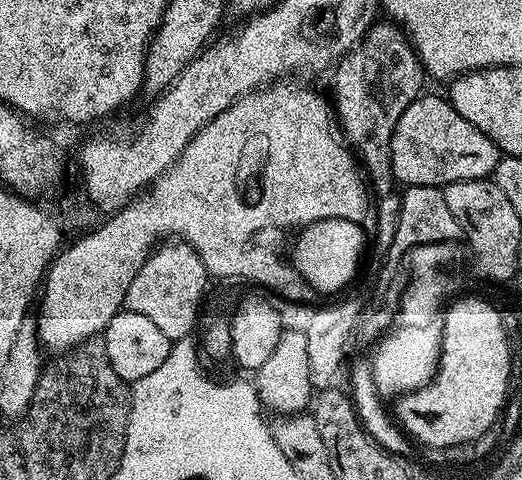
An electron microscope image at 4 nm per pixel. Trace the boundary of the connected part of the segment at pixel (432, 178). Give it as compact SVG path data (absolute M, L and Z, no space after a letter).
M420 95L397 119L391 140L393 175L400 186L438 185L458 181L481 181L494 174L500 159L499 148L469 119L461 119L450 100Z

